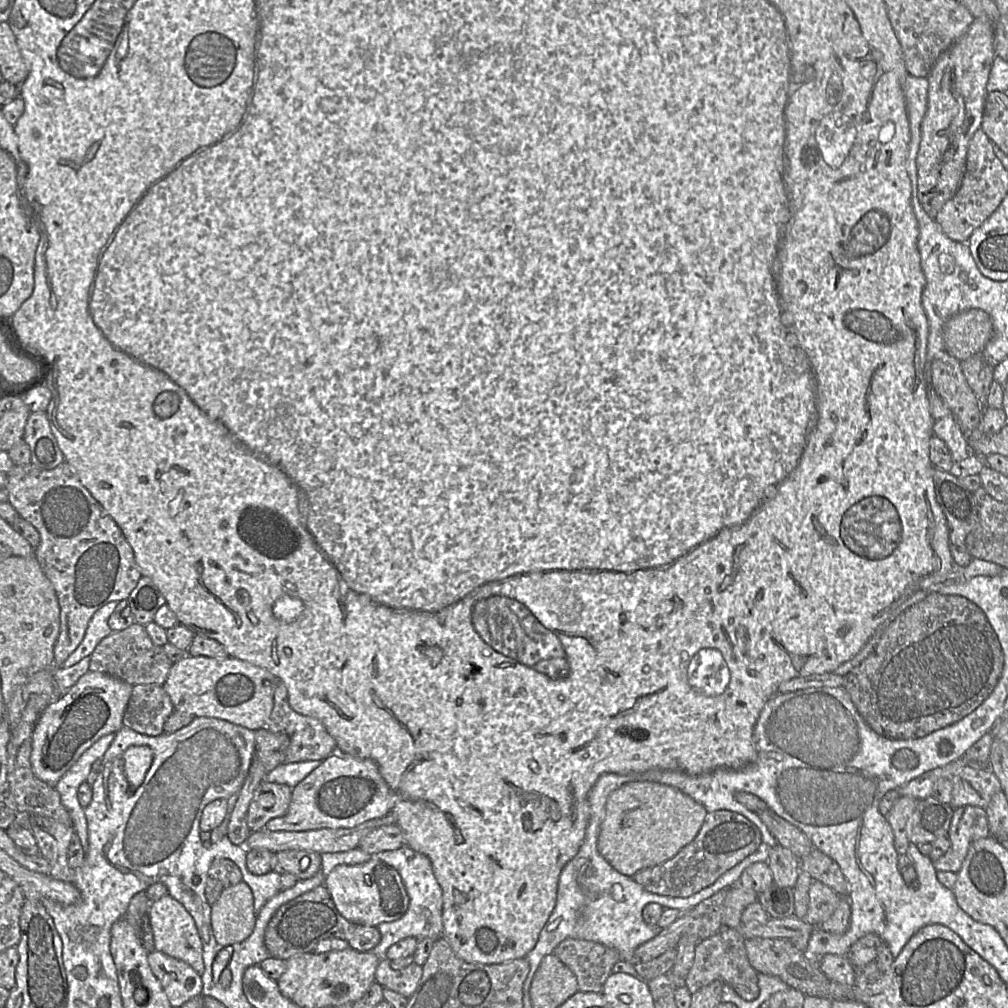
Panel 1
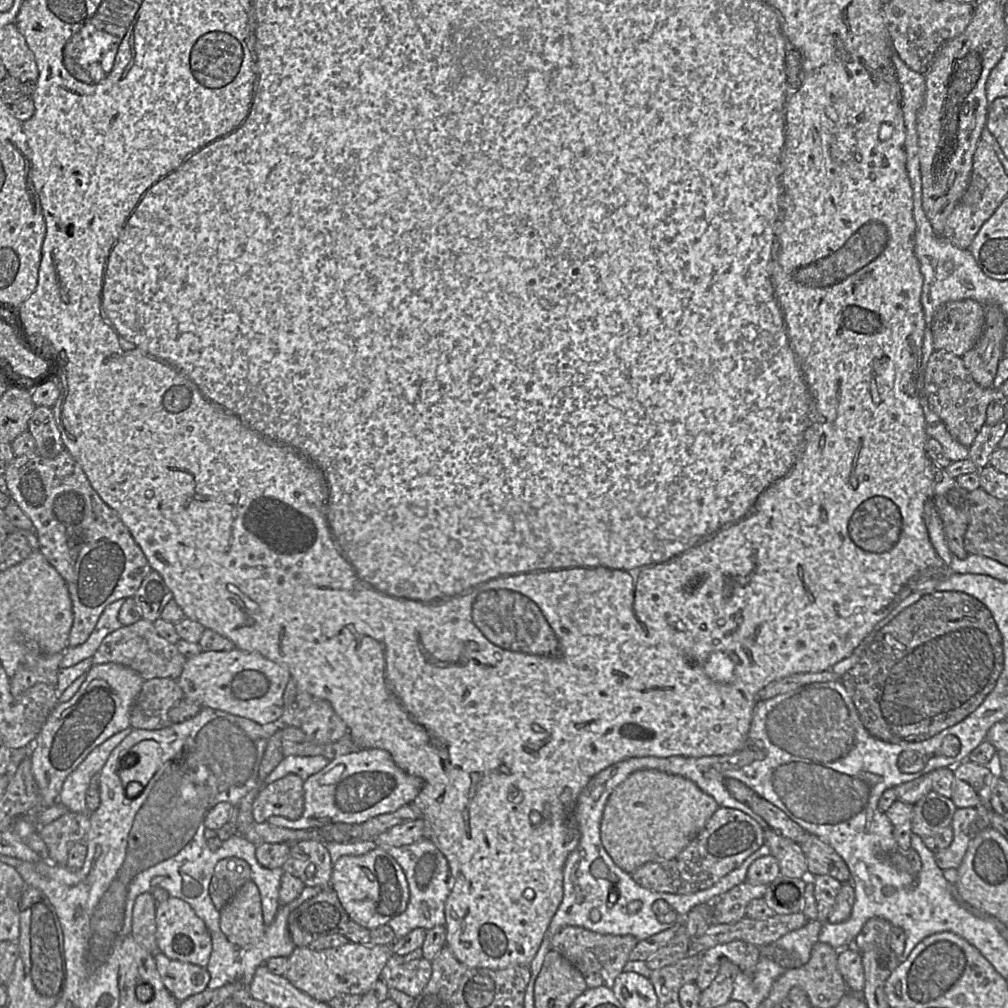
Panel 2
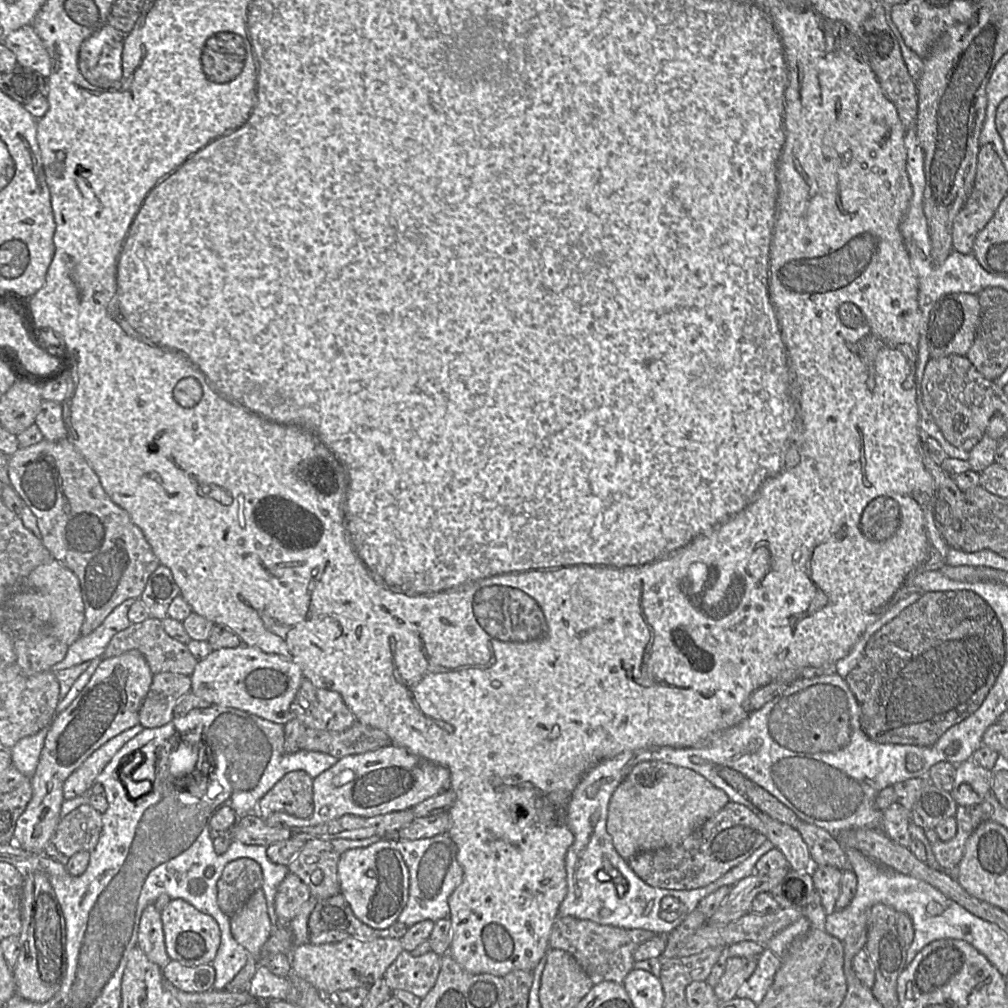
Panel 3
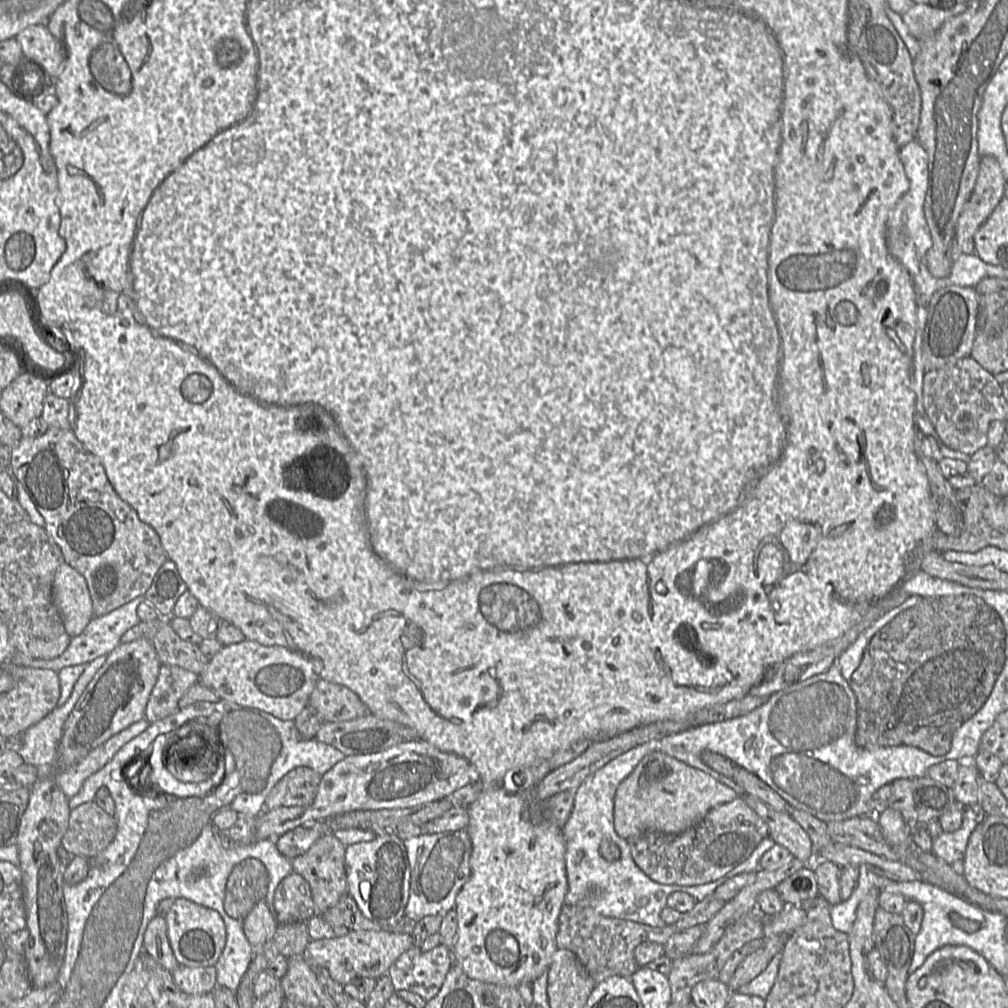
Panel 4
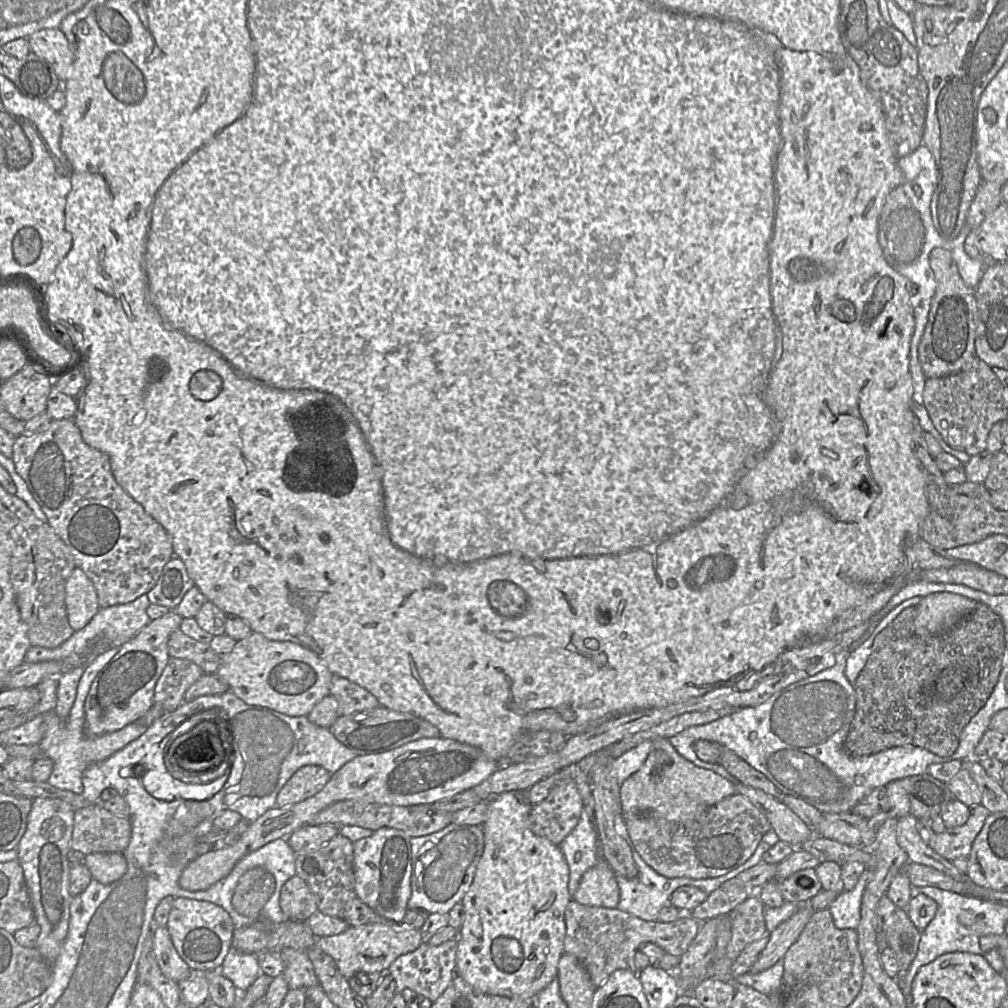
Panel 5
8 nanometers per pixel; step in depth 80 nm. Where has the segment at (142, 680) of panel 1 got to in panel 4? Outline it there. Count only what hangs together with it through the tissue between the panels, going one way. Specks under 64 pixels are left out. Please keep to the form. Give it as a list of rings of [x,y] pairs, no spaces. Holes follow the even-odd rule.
[[[168,618],[141,621],[121,636],[120,644],[140,638],[153,644],[161,665],[178,666],[199,675],[209,661],[198,645],[182,640],[175,633]]]

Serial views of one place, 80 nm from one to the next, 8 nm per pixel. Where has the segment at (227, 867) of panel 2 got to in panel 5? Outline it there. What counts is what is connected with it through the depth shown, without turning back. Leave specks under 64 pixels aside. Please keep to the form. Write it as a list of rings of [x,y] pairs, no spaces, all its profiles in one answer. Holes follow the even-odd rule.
[[[253,867],[240,877],[232,896],[232,906],[243,916],[259,917],[274,890],[273,875],[263,867]]]

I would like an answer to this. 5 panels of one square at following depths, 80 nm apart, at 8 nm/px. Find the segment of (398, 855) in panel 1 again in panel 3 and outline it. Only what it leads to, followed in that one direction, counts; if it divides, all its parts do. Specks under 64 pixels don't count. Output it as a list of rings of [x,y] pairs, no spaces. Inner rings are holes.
[[[448,833],[417,840],[397,840],[399,850],[409,869],[409,898],[398,922],[411,927],[423,920],[434,922],[450,917],[448,898],[463,880],[463,869],[457,860],[457,846]]]

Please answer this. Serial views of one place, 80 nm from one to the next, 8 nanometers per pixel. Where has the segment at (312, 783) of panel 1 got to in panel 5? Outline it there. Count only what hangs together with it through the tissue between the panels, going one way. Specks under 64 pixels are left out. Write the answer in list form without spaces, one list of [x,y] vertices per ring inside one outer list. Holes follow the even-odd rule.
[[[441,736],[421,738],[384,752],[357,755],[332,774],[328,783],[313,797],[288,807],[269,809],[249,824],[235,844],[213,847],[191,861],[183,870],[179,885],[189,891],[211,887],[229,875],[243,857],[273,840],[287,838],[296,829],[310,824],[316,814],[335,802],[357,800],[398,806],[433,804],[477,786],[501,766],[480,749]]]

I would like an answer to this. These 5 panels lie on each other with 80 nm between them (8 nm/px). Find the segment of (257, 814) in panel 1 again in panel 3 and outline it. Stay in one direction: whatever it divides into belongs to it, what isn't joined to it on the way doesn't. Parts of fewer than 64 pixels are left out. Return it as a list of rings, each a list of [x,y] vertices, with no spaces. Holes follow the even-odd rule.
[[[301,770],[289,772],[260,799],[254,814],[265,819],[276,812],[309,817],[313,812],[313,778]]]

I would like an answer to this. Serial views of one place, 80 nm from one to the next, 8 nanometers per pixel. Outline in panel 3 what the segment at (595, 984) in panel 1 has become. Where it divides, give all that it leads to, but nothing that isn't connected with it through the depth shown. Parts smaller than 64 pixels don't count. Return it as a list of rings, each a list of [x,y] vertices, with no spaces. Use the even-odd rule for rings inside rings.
[[[557,915],[549,937],[549,947],[550,949],[562,949],[573,955],[594,985],[603,981],[622,983],[628,973],[634,969],[635,949],[656,935],[650,930],[626,929],[602,925],[587,919]]]

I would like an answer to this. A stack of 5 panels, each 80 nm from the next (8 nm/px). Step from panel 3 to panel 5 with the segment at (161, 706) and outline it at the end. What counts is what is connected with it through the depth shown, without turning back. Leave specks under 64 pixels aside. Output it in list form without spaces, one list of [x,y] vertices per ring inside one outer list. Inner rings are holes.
[[[169,658],[154,689],[154,703],[162,706],[165,713],[174,711],[183,702],[185,691],[203,674],[202,669],[195,663],[179,658]]]

